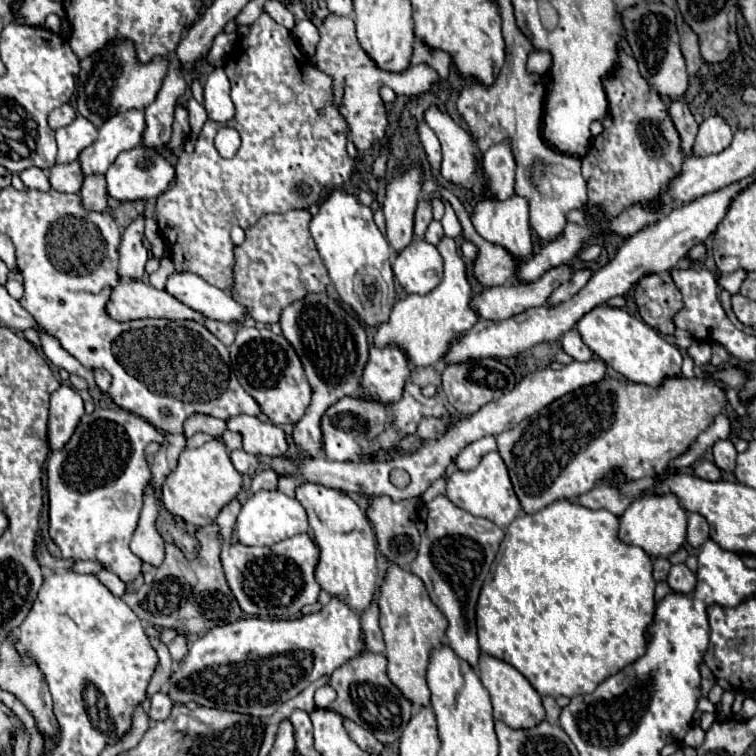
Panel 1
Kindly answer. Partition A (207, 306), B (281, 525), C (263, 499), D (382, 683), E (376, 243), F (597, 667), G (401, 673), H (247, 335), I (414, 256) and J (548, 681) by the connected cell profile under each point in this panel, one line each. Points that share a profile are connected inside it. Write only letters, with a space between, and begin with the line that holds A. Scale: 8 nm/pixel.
A
B C
D
E
F J
G
H
I

